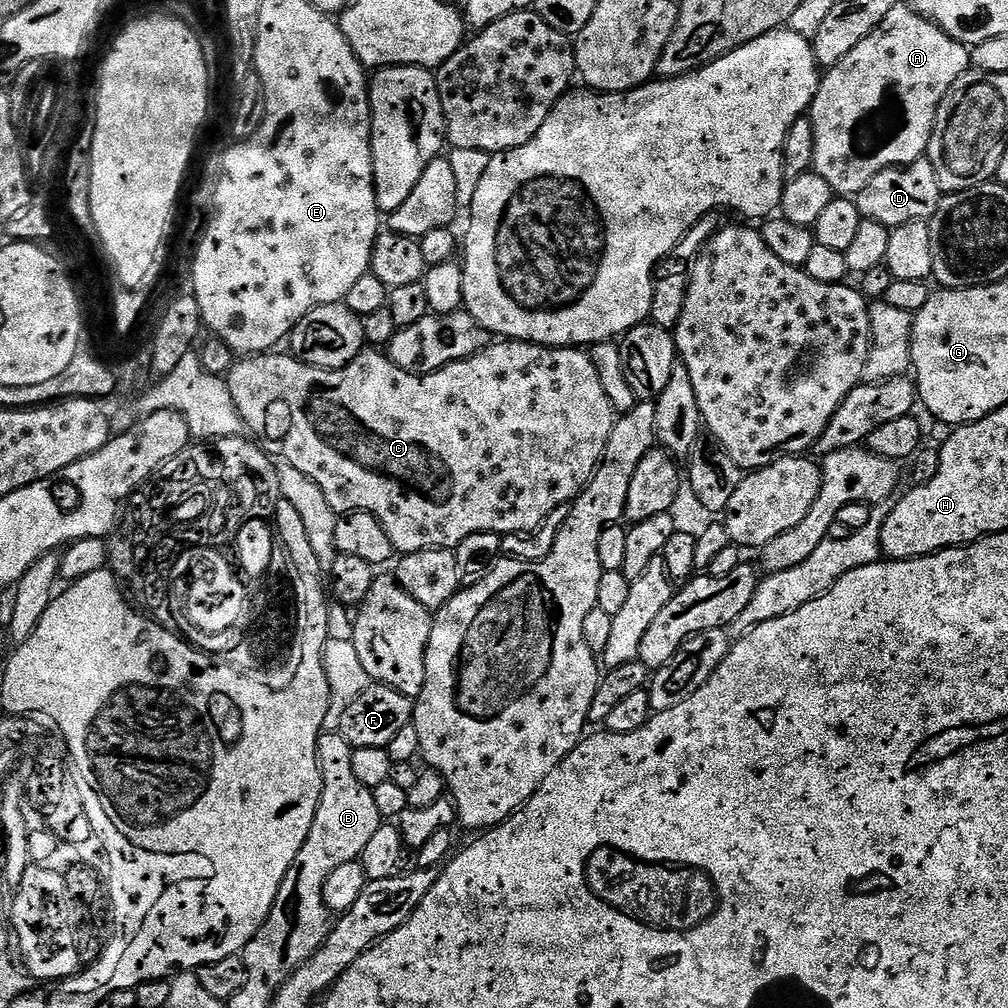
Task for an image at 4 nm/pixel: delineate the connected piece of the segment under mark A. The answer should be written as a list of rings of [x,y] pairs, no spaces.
[[[901,2],[898,6],[894,6],[894,10],[890,10],[890,14],[886,14],[886,18],[882,18],[882,22],[876,27],[874,34],[862,38],[862,42],[858,42],[858,46],[854,46],[854,50],[850,50],[850,54],[846,54],[846,58],[842,58],[842,62],[838,62],[823,73],[820,89],[810,109],[810,119],[814,126],[814,162],[812,163],[814,171],[822,178],[826,178],[826,182],[837,197],[854,198],[882,170],[903,168],[921,159],[927,153],[928,143],[932,137],[934,122],[938,114],[938,106],[942,102],[942,98],[946,98],[950,86],[954,86],[954,82],[958,82],[958,78],[962,78],[969,68],[969,45],[960,44],[954,38],[950,38],[950,34],[946,34],[925,16],[919,16],[907,3]]]

